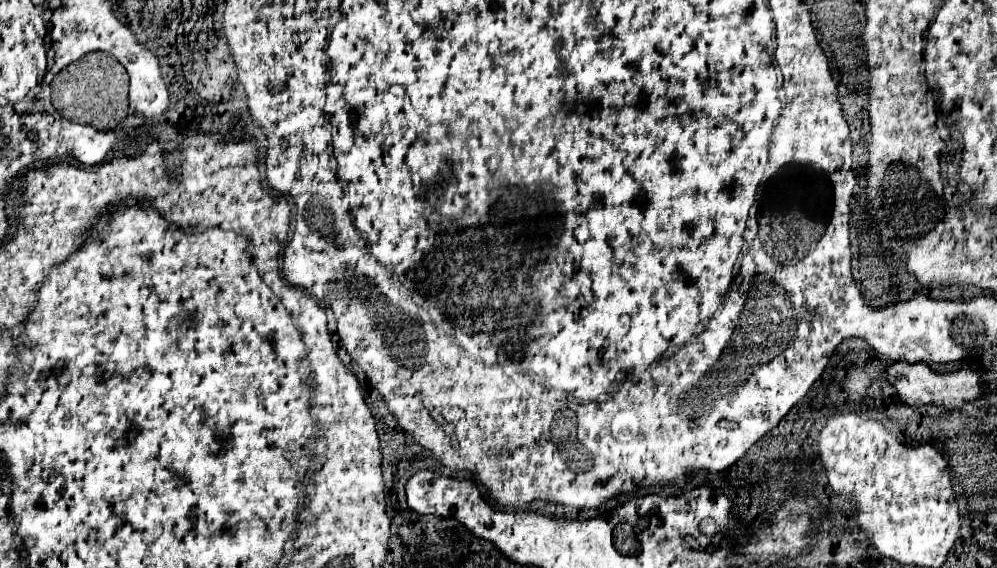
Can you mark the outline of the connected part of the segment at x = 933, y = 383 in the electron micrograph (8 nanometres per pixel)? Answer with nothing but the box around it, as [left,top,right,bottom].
[884,362,980,408]

